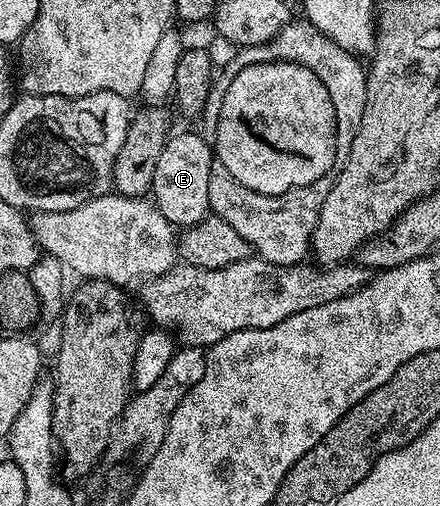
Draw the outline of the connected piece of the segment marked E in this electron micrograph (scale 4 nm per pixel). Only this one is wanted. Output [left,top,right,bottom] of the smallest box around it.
[151,132,215,230]

